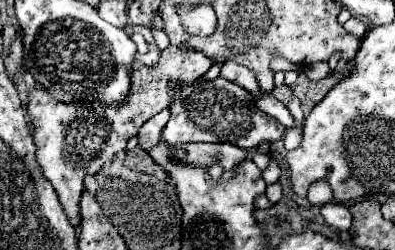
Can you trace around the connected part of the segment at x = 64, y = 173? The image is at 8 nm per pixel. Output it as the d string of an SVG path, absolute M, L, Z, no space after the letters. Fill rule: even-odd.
M169 45L165 51L161 51L157 65L153 65L153 67L141 65L141 67L131 69L129 95L121 103L115 103L115 105L109 105L109 103L63 103L63 101L55 99L43 87L33 87L29 91L27 113L29 113L31 123L33 123L33 141L35 141L35 147L37 147L37 163L43 171L45 179L57 191L59 201L61 201L61 205L63 205L63 209L69 217L69 223L73 227L79 227L79 221L81 221L79 199L81 199L81 193L83 193L83 179L87 175L97 175L107 161L113 161L117 153L125 151L127 141L133 135L137 135L141 123L151 119L161 109L169 107L169 83L177 83L177 79L181 79L181 83L189 85L195 79L199 79L203 73L207 73L211 69L211 65L213 65L213 61L207 55L203 55L201 51L181 51L179 47Z

